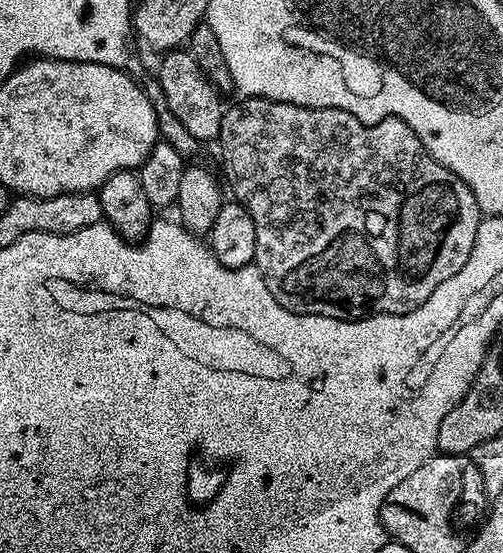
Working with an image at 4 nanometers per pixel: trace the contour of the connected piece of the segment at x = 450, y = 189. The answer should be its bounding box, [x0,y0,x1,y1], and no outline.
[222,98,480,320]

